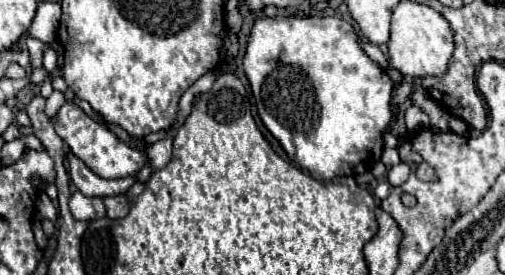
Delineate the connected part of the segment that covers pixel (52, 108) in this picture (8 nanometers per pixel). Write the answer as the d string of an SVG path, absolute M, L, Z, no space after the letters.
M54 90L46 99L46 107L44 107L46 115L48 115L50 119L54 119L54 117L56 117L56 113L58 113L58 109L60 109L65 102L66 98L64 94L60 91Z

